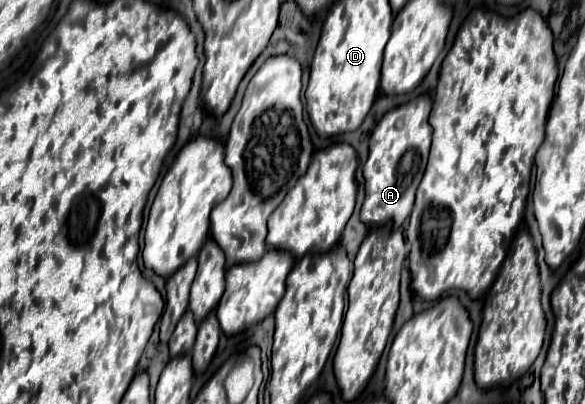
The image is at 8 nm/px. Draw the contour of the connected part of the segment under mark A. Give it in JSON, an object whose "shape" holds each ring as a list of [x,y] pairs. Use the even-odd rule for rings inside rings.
{"shape":[[[420,96],[404,106],[390,110],[372,130],[370,136],[370,156],[364,164],[366,180],[366,200],[362,204],[360,220],[370,226],[384,226],[388,222],[400,228],[412,212],[414,190],[420,184],[426,158],[430,152],[432,128],[428,124],[428,114],[432,108],[430,96]]]}

